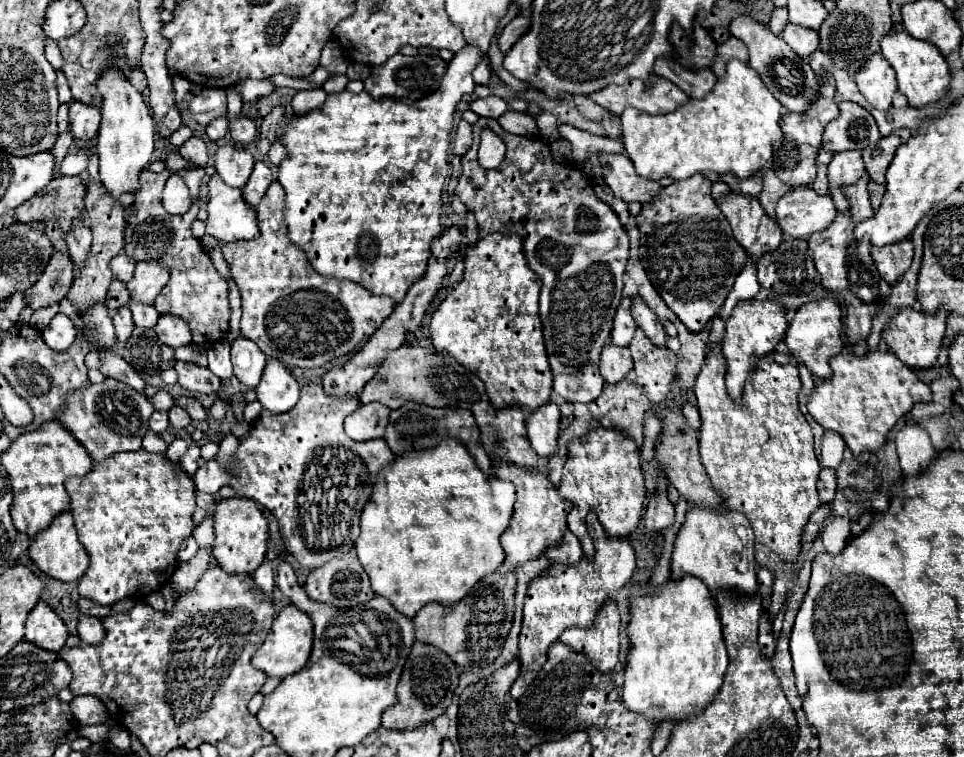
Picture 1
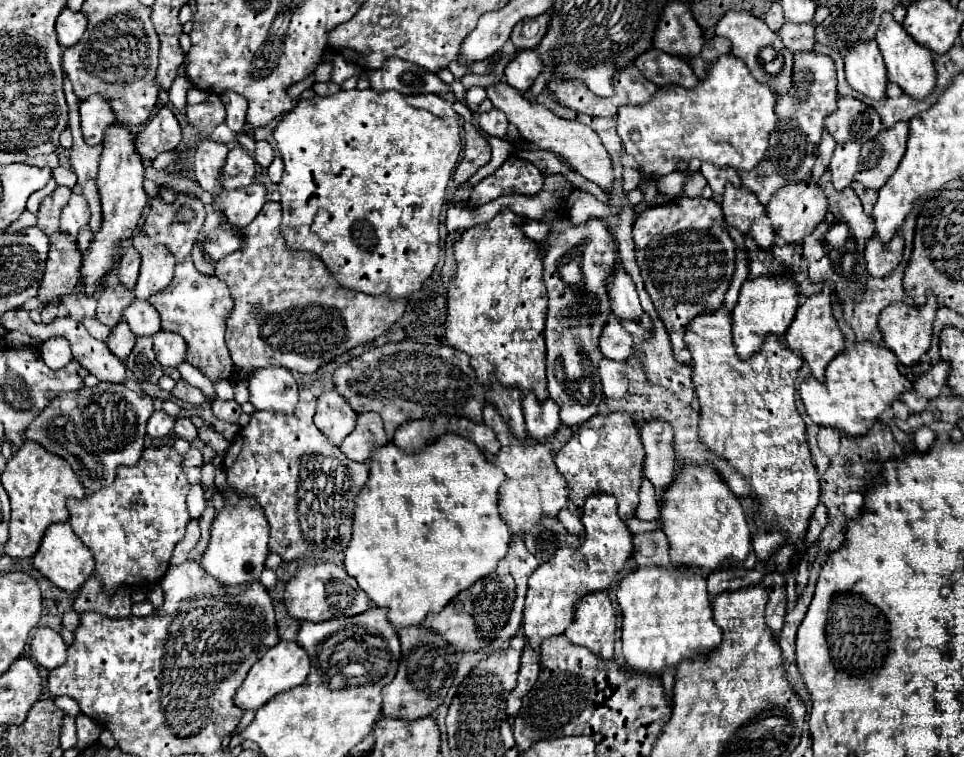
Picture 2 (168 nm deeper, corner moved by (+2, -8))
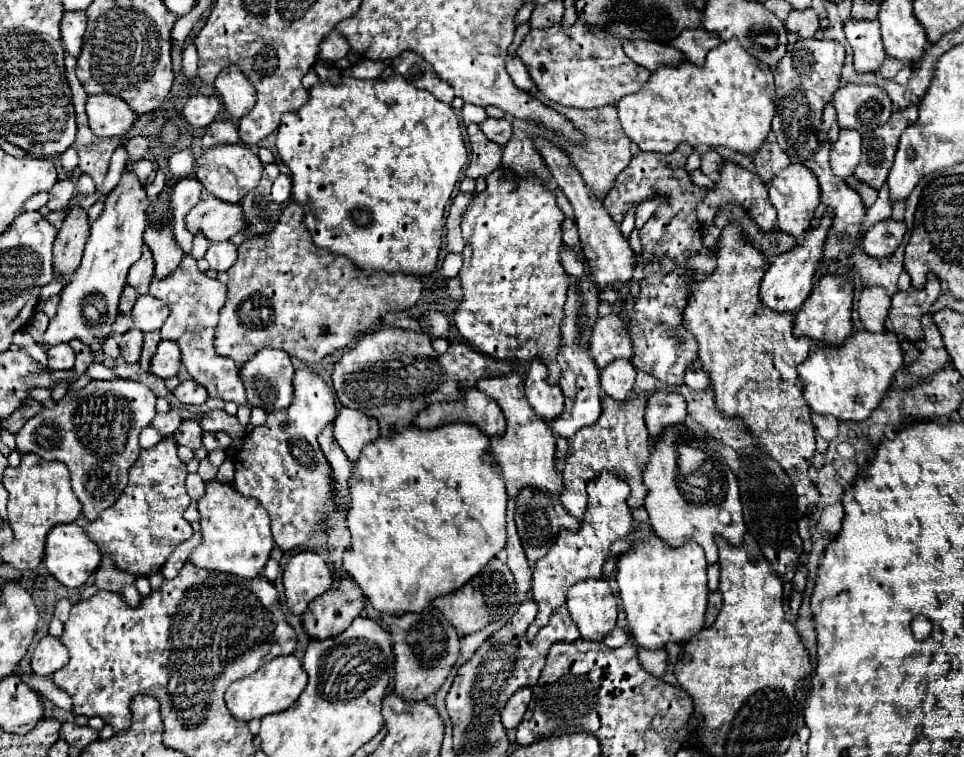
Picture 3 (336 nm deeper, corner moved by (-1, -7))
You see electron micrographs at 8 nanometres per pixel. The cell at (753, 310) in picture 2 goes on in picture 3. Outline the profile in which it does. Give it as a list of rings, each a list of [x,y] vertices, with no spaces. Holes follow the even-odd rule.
[[[827,211],[823,215],[823,221],[815,229],[807,231],[805,245],[799,245],[773,259],[773,263],[765,271],[765,275],[761,279],[761,287],[759,287],[759,299],[765,307],[769,307],[773,311],[787,311],[791,315],[797,313],[797,309],[803,305],[803,301],[809,297],[809,293],[813,289],[813,273],[817,267],[817,261],[823,257],[823,241],[825,241],[829,225],[831,225],[831,215]]]

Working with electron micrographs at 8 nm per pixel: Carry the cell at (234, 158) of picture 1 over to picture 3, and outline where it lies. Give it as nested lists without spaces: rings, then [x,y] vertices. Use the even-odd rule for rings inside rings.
[[[217,145],[205,151],[197,159],[197,169],[195,169],[195,175],[203,183],[203,187],[207,187],[207,191],[217,199],[223,199],[229,203],[241,201],[241,197],[245,197],[251,189],[255,189],[255,185],[261,179],[261,173],[263,173],[263,163],[245,145]]]

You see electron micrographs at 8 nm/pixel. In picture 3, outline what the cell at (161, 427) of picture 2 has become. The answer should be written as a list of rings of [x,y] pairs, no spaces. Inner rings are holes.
[[[169,411],[169,413],[161,413],[161,415],[155,415],[151,427],[155,427],[163,437],[169,437],[175,433],[175,429],[181,425],[181,415],[177,411]]]

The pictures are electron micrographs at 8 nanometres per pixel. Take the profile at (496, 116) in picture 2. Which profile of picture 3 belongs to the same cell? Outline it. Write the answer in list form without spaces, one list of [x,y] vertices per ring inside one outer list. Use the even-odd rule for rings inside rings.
[[[487,117],[481,125],[481,131],[485,133],[485,137],[497,145],[505,145],[511,139],[511,121],[509,119],[493,119]]]

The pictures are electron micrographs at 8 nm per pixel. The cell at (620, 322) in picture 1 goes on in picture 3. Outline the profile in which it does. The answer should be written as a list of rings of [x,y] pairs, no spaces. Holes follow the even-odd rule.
[[[617,315],[601,317],[593,327],[591,337],[591,357],[595,359],[597,367],[603,369],[605,365],[617,359],[631,359],[631,339]]]

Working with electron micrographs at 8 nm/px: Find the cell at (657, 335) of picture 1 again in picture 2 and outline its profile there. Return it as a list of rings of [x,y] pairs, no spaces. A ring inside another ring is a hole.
[[[616,266],[610,282],[606,284],[606,290],[610,296],[610,308],[614,316],[628,320],[636,320],[638,316],[642,316],[642,306],[636,294],[636,286],[622,266]]]

